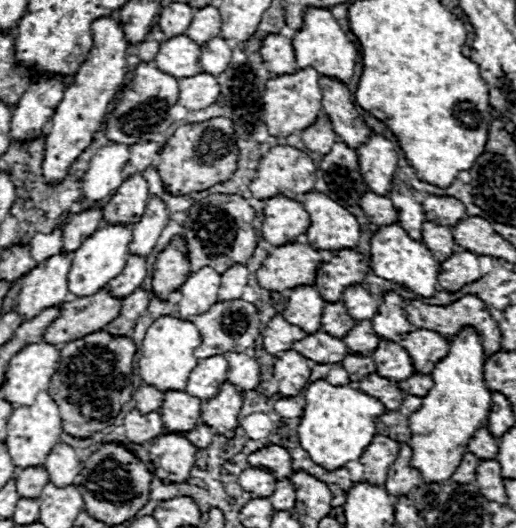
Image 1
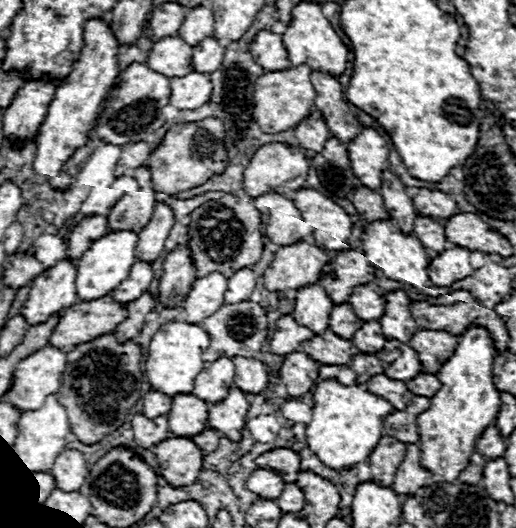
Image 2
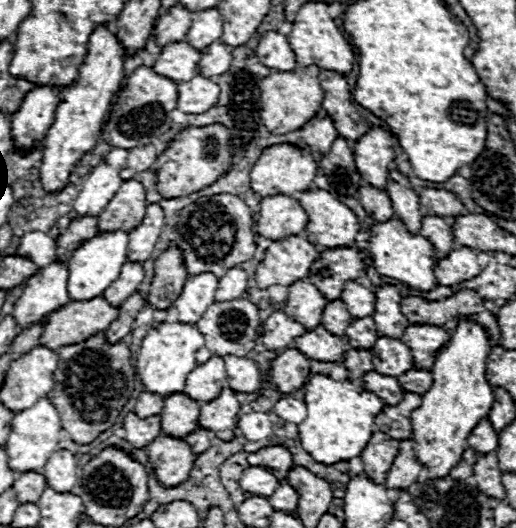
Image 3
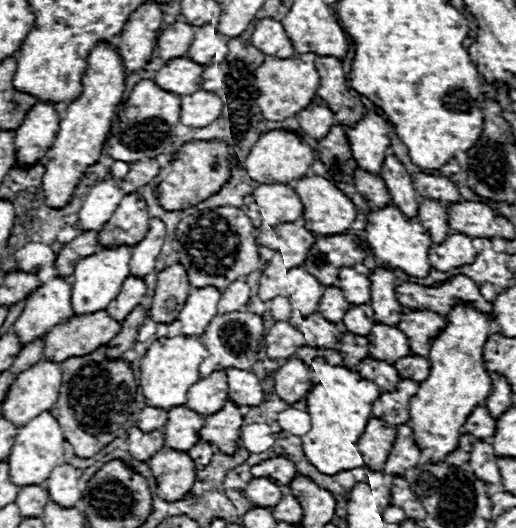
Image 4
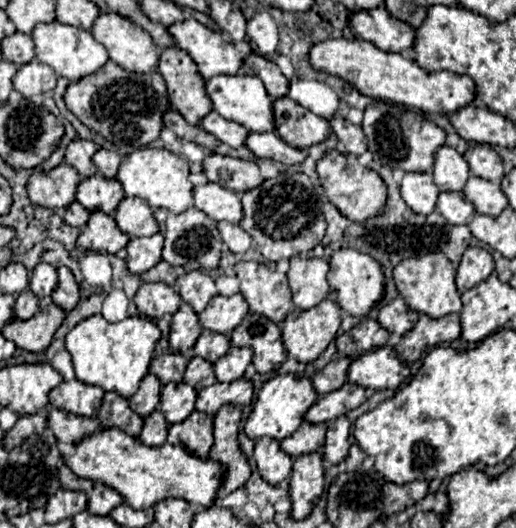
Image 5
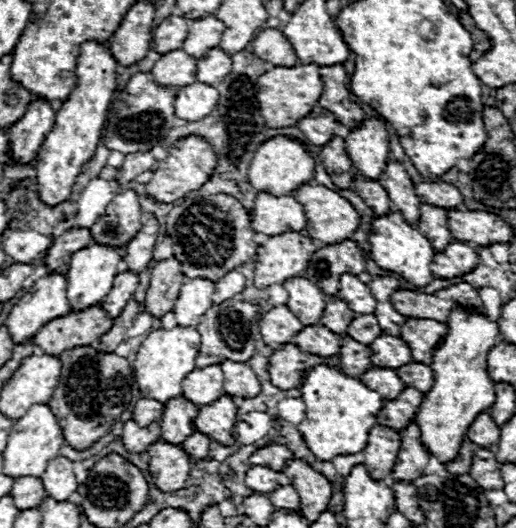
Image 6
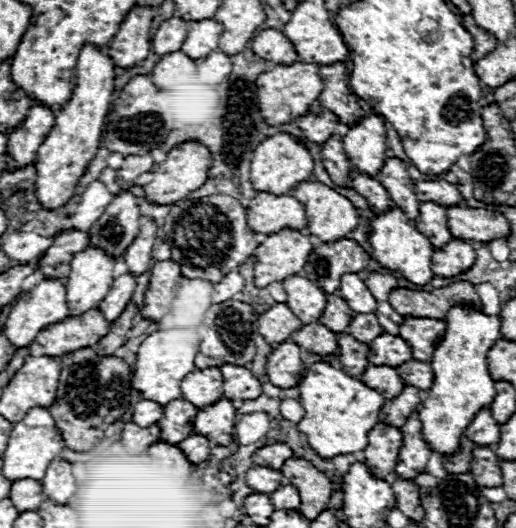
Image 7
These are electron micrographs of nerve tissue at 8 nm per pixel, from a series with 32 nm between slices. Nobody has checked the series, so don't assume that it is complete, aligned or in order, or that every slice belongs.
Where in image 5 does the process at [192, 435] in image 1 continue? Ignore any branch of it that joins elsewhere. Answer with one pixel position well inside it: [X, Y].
[75, 216]

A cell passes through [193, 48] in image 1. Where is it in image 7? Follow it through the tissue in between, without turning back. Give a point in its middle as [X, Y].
[177, 71]

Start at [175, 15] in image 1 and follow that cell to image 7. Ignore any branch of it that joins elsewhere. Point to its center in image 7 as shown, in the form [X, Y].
[173, 32]

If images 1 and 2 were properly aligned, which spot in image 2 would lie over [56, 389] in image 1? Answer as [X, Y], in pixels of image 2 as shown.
[64, 391]

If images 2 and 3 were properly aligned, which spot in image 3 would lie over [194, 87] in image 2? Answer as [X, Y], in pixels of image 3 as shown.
[202, 89]

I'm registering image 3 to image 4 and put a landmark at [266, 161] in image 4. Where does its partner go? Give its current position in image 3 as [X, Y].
[269, 173]

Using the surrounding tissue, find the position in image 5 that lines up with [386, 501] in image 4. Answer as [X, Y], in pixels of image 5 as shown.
[18, 410]

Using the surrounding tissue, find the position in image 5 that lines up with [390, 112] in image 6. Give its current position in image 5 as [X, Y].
[418, 386]

